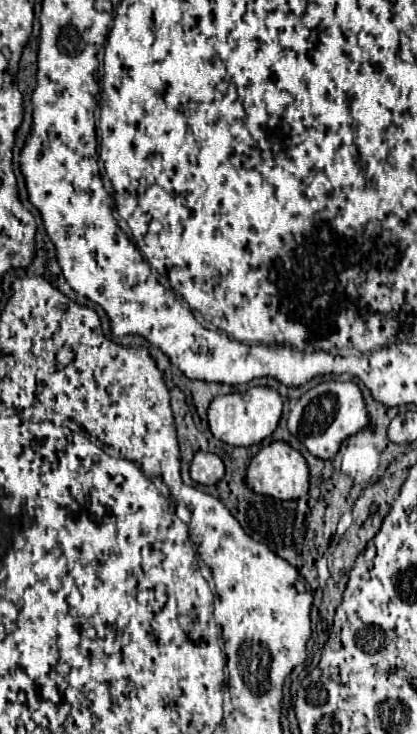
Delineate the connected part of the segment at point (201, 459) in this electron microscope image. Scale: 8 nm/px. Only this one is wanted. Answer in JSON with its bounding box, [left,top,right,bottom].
[191,451,225,485]

